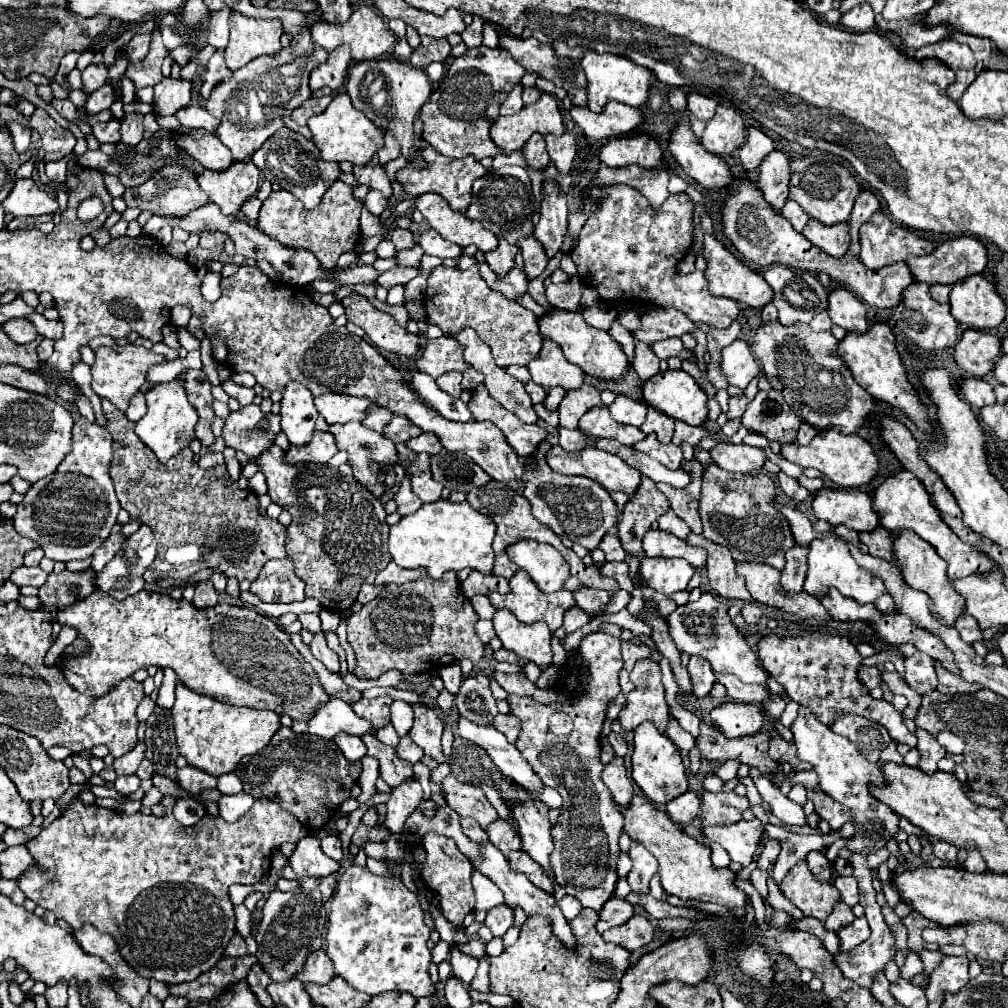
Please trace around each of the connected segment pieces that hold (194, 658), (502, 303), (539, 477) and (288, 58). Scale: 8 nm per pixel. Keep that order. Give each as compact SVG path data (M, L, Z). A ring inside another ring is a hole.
M95 590L85 600L77 600L77 604L59 610L57 620L61 626L67 624L77 628L79 634L89 640L87 656L65 660L61 666L69 684L81 694L103 696L137 670L157 666L161 670L175 670L177 680L197 694L205 694L233 706L267 708L277 714L287 714L293 720L307 722L317 708L329 700L311 664L307 664L299 650L293 648L289 634L285 634L271 618L257 614L253 608L219 602L213 608L199 610L185 600L171 600L165 592L149 590L141 590L135 596L117 602L111 600L111 596L105 596L105 592Z
M477 264L471 266L469 270L447 268L447 266L433 268L427 278L427 292L423 306L427 310L427 322L437 324L443 330L443 334L457 334L467 326L473 328L479 334L479 338L489 344L493 360L501 368L513 364L527 366L533 358L539 356L543 338L539 334L537 316L527 308L523 308L521 304L505 300L501 292L489 288L487 282L481 278Z
M545 444L537 448L533 454L535 458L535 468L525 470L523 482L525 482L525 498L531 502L533 516L541 522L547 524L557 536L567 536L573 542L593 550L599 546L601 538L617 524L619 512L605 488L599 484L593 484L593 480L585 480L581 476L557 476L547 462L545 462Z
M309 28L297 34L297 38L301 38L297 48L291 46L285 52L273 56L259 56L257 60L251 60L233 72L233 78L217 86L213 96L205 102L209 114L221 118L217 136L233 152L235 162L261 148L261 144L283 126L283 116L287 116L311 96L309 74L317 64L325 62L329 54L321 46L313 44Z

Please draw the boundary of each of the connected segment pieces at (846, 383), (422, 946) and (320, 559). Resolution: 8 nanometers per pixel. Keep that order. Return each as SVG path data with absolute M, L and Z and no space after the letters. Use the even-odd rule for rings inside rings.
M769 322L755 332L751 350L761 362L771 386L783 394L785 402L789 402L803 422L817 430L839 426L843 434L853 434L867 422L875 400L853 380L849 368L837 354L837 344L839 340L831 332L813 332L809 324L783 326Z
M391 834L385 842L385 848L387 848L387 854L381 858L381 862L389 868L389 872L391 872L391 878L385 878L385 876L377 876L377 874L371 874L367 868L363 868L363 866L359 866L359 864L349 864L341 874L339 874L339 878L337 878L337 888L335 888L335 894L333 894L333 898L331 898L331 902L329 902L329 926L327 926L327 936L325 936L325 952L327 952L327 956L329 956L329 960L333 962L333 966L335 966L335 972L341 976L341 978L345 978L353 988L357 988L359 992L367 992L367 994L371 994L371 996L375 996L375 994L381 994L381 992L389 992L389 990L397 990L397 992L409 992L411 996L415 996L415 998L423 998L423 996L433 996L437 990L435 990L435 984L431 982L431 978L429 978L429 974L427 974L427 968L429 968L429 964L431 964L431 952L427 950L427 940L429 940L429 928L425 926L425 922L423 922L423 910L421 910L421 906L419 906L419 900L417 900L417 896L413 894L413 892L409 892L407 888L405 888L405 884L401 882L401 868L399 868L399 864L403 862L403 848L405 848L405 836L403 834Z
M277 444L263 452L257 462L267 476L271 500L293 516L287 528L287 554L293 560L295 574L305 582L305 596L319 600L323 608L337 614L349 610L361 584L373 582L391 562L383 504L355 476L345 476L337 468L289 464Z

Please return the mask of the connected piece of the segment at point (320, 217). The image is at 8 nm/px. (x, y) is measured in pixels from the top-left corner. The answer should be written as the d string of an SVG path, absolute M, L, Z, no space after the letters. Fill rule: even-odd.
M337 180L331 184L327 194L323 196L321 204L313 210L305 210L303 204L287 190L273 192L261 206L259 212L259 228L267 234L279 240L281 244L289 248L305 248L321 260L323 268L333 270L337 266L337 258L355 248L361 232L359 232L359 214L361 214L361 202L353 198L353 188L347 186L345 182Z

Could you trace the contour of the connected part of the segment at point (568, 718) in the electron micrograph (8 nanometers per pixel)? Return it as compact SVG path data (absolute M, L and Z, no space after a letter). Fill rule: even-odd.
M595 632L583 638L573 660L561 668L559 686L573 692L573 704L547 706L529 696L507 698L511 714L521 720L521 736L517 740L521 756L525 756L543 784L557 788L557 792L563 796L559 820L551 830L555 840L555 850L551 856L555 882L563 886L569 896L575 896L583 906L597 912L613 896L617 884L617 840L623 830L623 816L615 806L609 788L601 780L603 764L599 760L601 726L605 722L609 702L621 692L621 668L621 642L611 634ZM583 670L589 670L591 674L585 692L581 692Z

